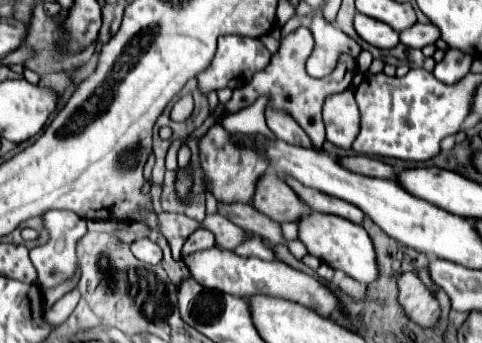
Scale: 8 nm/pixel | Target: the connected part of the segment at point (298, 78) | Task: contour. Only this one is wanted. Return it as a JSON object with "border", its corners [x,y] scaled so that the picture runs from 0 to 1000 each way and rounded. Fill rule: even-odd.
{"border":[[[624,76],[612,93],[604,93],[600,105],[583,111],[583,134],[579,134],[575,157],[562,163],[562,181],[554,187],[554,198],[525,216],[521,239],[508,245],[504,257],[483,262],[483,286],[467,303],[471,332],[492,327],[492,321],[525,303],[537,280],[554,274],[562,286],[558,303],[600,327],[620,356],[620,367],[641,391],[649,426],[666,431],[674,414],[674,367],[666,350],[670,297],[678,280],[712,268],[724,257],[724,245],[732,239],[732,210],[741,210],[741,181],[728,163],[716,163],[716,181],[699,181],[695,204],[678,227],[654,233],[654,227],[637,222],[637,210],[633,210],[633,181],[637,181],[641,157],[649,152],[649,134],[654,134],[654,117],[649,117],[649,99],[641,93],[637,76]]]}

